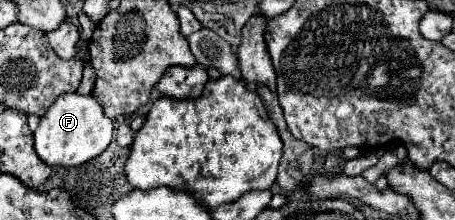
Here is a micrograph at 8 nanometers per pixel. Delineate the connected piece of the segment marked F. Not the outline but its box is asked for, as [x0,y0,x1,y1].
[35,93,113,167]

